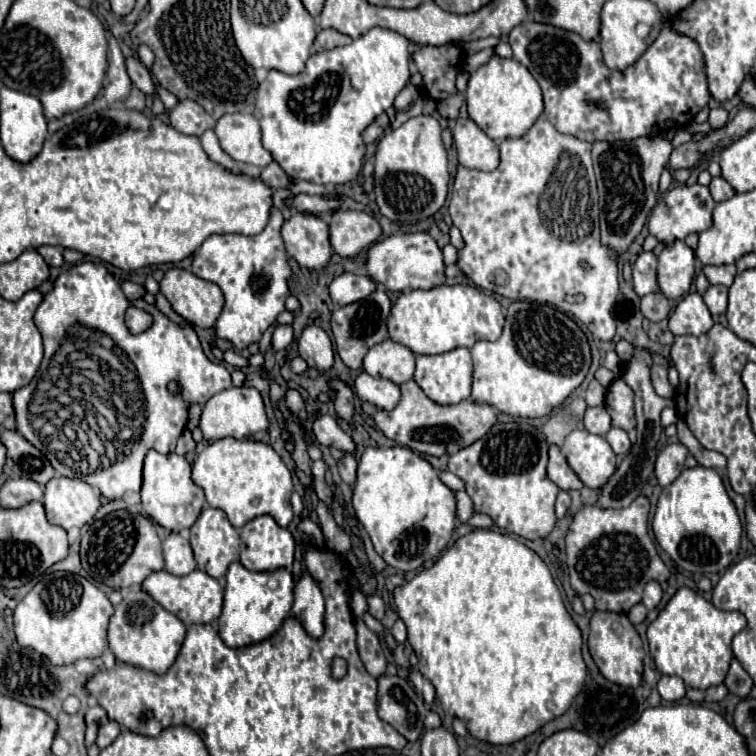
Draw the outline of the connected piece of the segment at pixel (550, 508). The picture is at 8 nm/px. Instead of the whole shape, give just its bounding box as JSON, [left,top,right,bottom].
[448,421,558,539]

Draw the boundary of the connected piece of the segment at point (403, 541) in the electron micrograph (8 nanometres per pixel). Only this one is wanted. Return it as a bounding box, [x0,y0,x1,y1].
[352,445,456,571]

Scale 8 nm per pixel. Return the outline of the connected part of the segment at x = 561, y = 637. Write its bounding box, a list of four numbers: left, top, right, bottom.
[394,529,586,745]

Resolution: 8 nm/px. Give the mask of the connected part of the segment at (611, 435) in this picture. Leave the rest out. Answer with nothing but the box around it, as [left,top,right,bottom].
[606,427,632,455]

